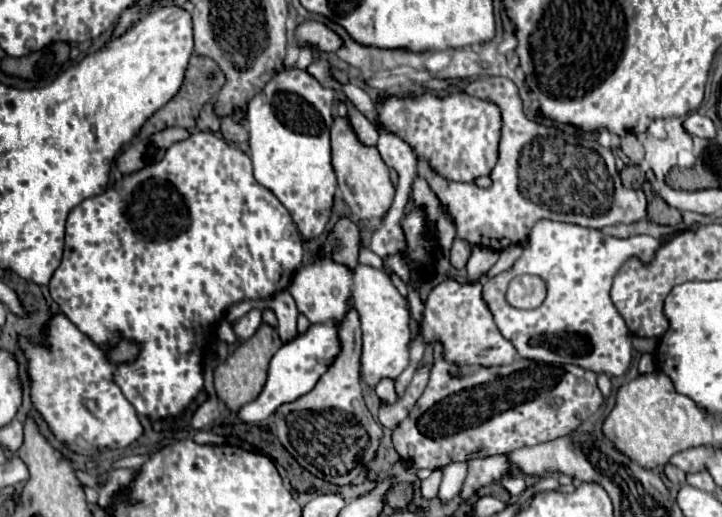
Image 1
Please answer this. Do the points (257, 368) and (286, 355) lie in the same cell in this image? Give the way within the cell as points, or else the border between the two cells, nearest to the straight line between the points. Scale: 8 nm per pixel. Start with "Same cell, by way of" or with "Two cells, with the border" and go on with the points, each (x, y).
Two cells, with the border (236, 413), (245, 404), (250, 404), (259, 397), (268, 378), (268, 367), (271, 358), (284, 343)

